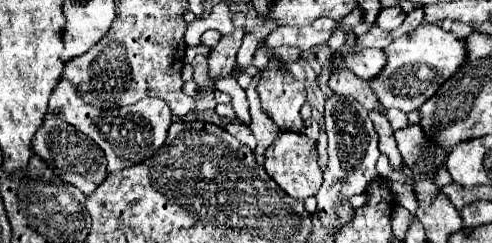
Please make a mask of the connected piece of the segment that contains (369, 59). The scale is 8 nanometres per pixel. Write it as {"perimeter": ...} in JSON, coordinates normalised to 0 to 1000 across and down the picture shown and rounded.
{"perimeter":[[[703,119],[699,128],[699,185],[683,218],[699,243],[699,259],[711,292],[720,292],[728,317],[748,333],[772,300],[772,284],[785,267],[785,235],[780,235],[780,210],[772,210],[772,202],[724,210],[720,202],[724,160],[728,160],[724,136],[715,136],[715,119]]]}

